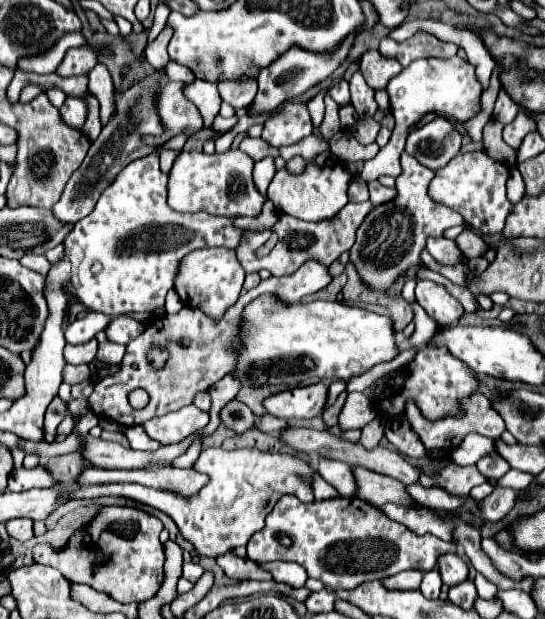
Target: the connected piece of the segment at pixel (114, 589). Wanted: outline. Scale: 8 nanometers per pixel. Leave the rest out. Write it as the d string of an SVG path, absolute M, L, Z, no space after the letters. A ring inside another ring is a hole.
M102 507L84 529L70 535L66 545L54 547L52 543L40 543L34 547L32 557L34 563L58 569L72 583L86 583L120 603L144 603L158 593L164 579L164 547L158 539L162 529L162 521L140 509ZM86 537L102 551L102 563L96 563L96 555L86 547Z

